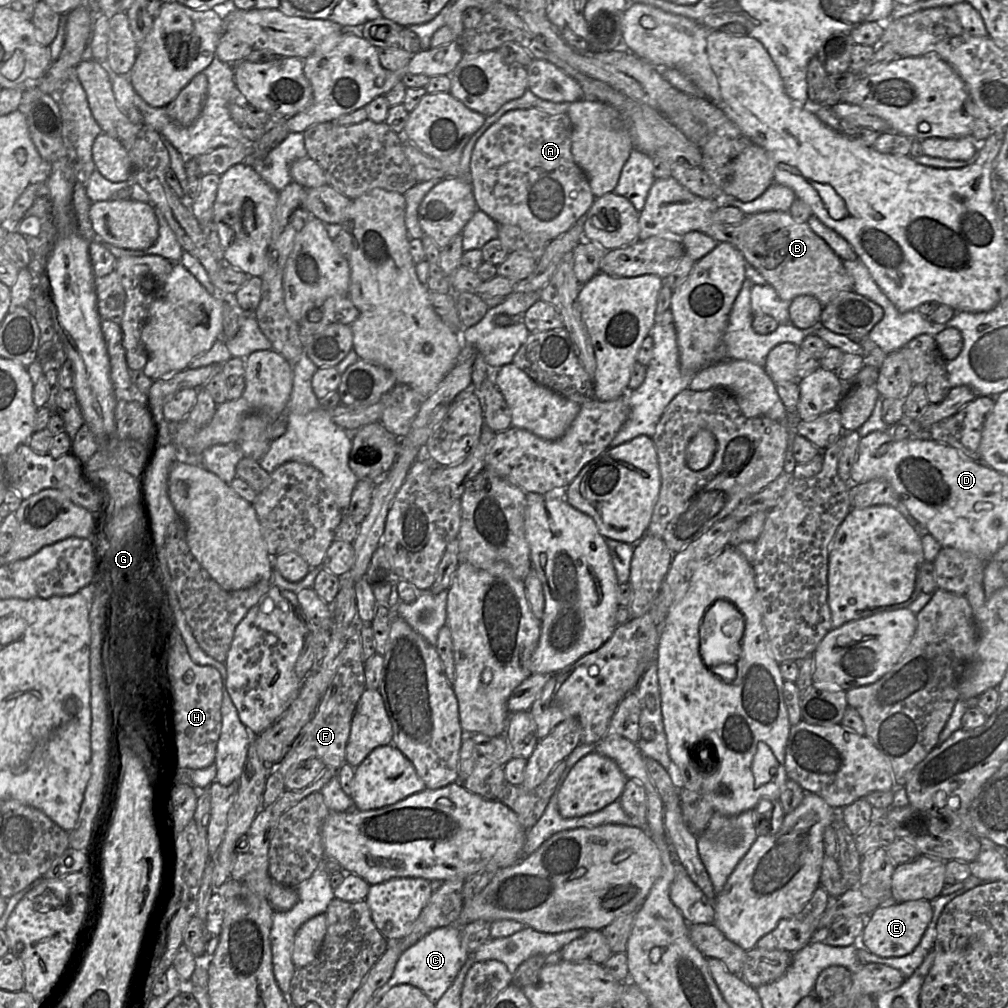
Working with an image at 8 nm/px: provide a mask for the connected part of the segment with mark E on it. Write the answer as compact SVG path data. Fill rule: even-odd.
M928 900L897 902L878 907L867 917L860 946L880 957L902 957L914 951L920 943L933 917L933 907Z

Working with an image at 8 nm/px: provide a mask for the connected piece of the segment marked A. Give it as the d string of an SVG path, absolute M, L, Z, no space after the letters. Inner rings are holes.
M535 108L505 113L477 140L472 152L469 181L478 209L497 224L546 234L551 240L568 231L580 217L585 217L596 199L585 173L573 159L571 135L572 125L567 113L550 114Z

